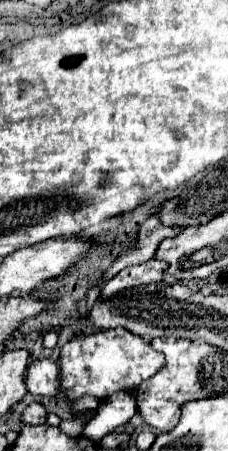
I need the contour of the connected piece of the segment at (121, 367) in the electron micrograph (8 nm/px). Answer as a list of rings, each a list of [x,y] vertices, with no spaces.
[[[114,328],[70,340],[60,352],[60,364],[62,386],[70,402],[76,402],[88,394],[98,400],[106,400],[106,396],[120,390],[138,390],[144,380],[154,376],[164,366],[164,356],[144,338],[128,332],[126,328]]]

